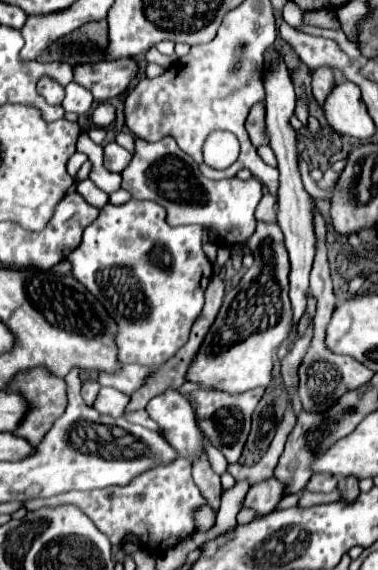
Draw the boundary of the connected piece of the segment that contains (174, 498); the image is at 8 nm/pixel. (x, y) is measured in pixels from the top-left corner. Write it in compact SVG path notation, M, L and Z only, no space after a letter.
M178 457L168 467L156 467L152 471L146 471L124 487L68 491L52 499L25 501L24 507L28 511L34 511L40 507L74 505L90 517L90 521L110 539L110 543L120 543L124 535L134 533L136 537L140 537L144 549L148 549L150 553L160 553L174 547L194 531L194 519L190 513L196 505L202 503L204 499L200 499L200 491L196 491L196 483L192 481L192 463L184 457Z

